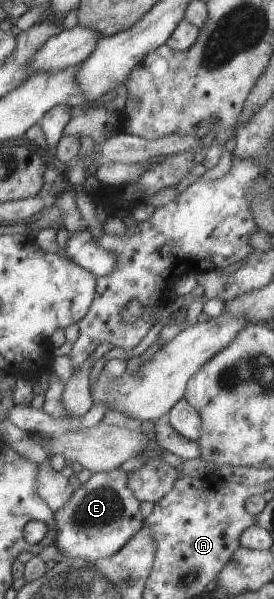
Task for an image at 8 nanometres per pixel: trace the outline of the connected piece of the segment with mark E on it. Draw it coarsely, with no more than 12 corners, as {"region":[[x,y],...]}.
{"region":[[124,471],[92,473],[53,512],[64,557],[112,556],[142,528]]}

